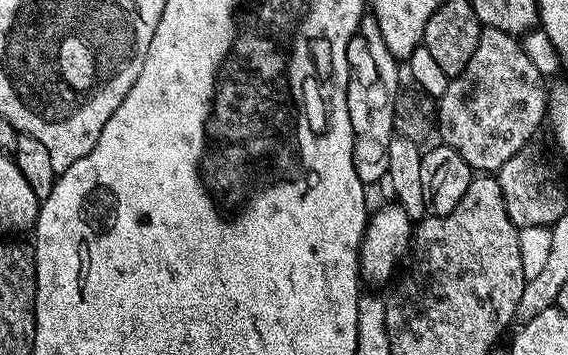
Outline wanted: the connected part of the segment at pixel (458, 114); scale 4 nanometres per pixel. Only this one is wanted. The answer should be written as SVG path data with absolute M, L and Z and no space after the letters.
M483 26L479 31L479 39L477 40L477 48L473 52L473 56L469 59L469 64L465 64L465 72L461 72L457 77L448 81L445 92L437 100L437 134L440 134L442 145L453 148L461 156L461 160L465 160L465 164L471 166L475 172L498 172L501 164L505 164L505 160L509 160L509 156L515 156L517 152L523 150L535 133L539 130L539 125L544 125L547 117L547 88L549 82L544 74L537 72L537 67L533 65L533 60L529 60L529 56L525 56L523 51L523 43L516 35L506 34L498 28Z

